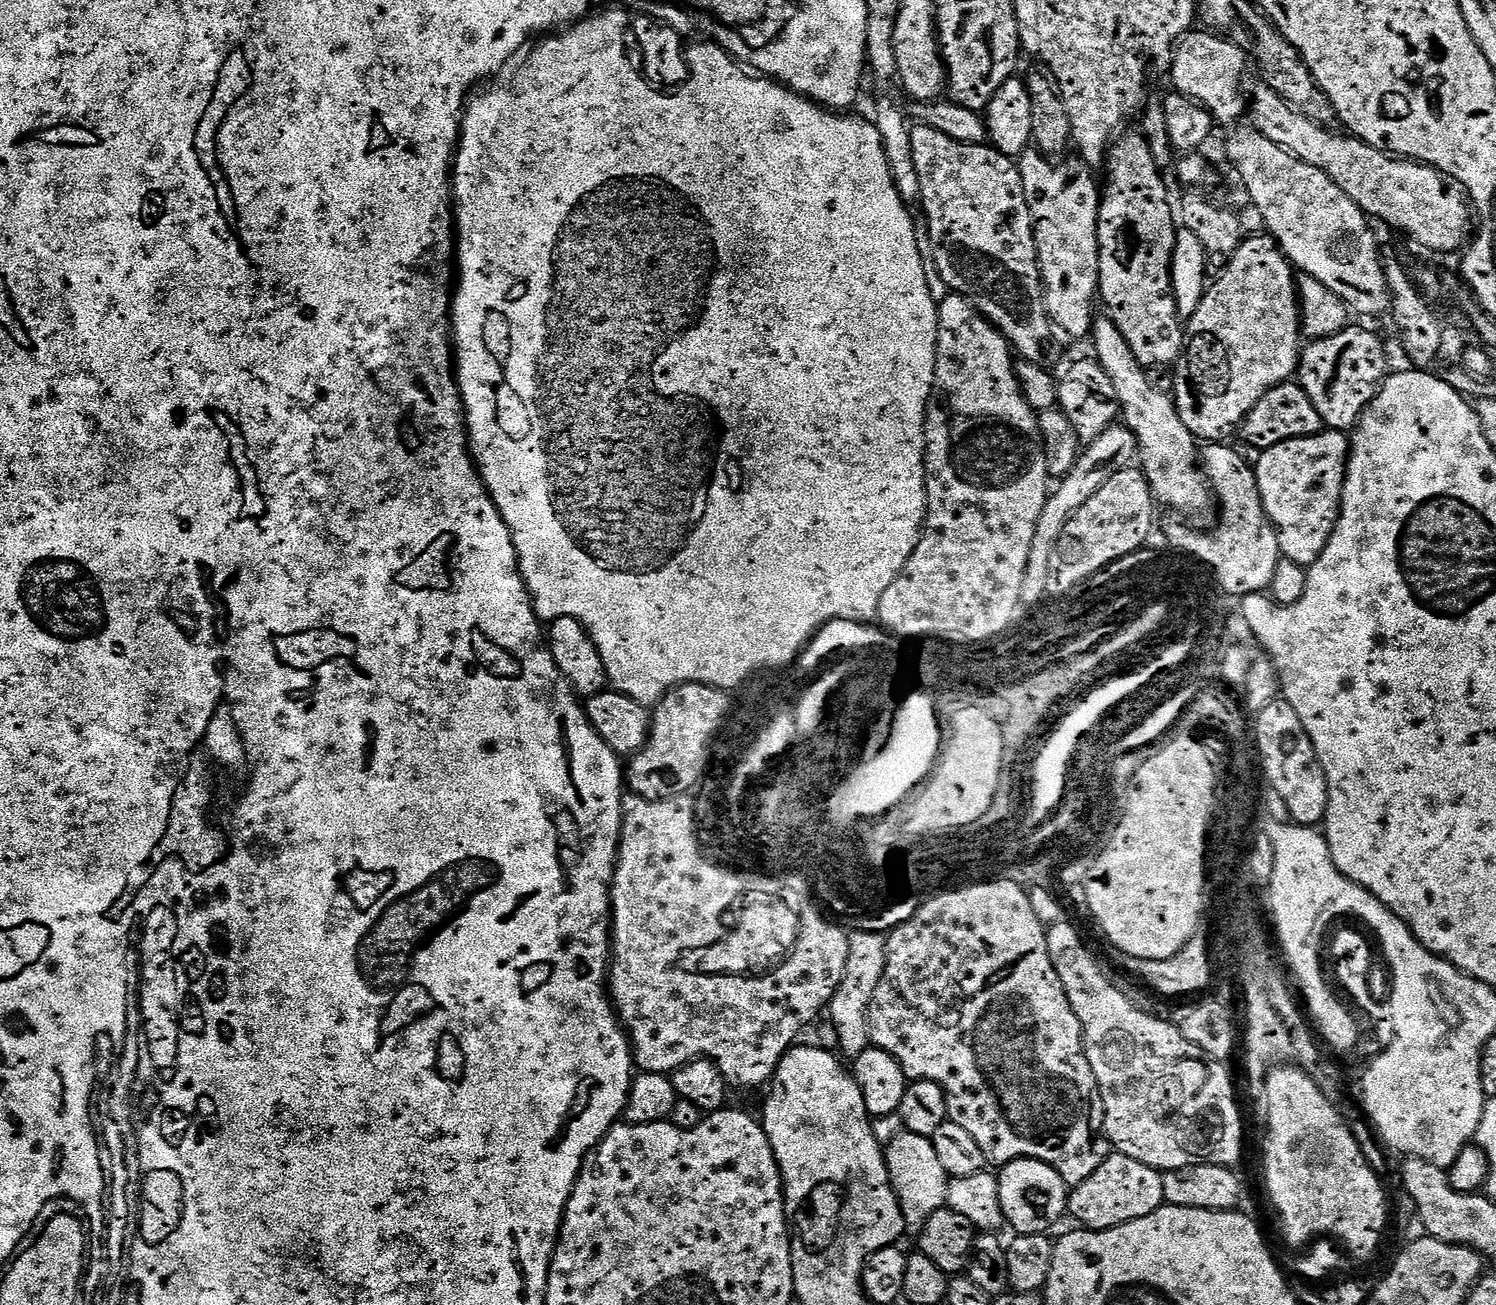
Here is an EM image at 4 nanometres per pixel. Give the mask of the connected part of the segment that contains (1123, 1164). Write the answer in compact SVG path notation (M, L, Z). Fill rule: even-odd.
M1119 1154L1105 1156L1102 1166L1098 1166L1098 1170L1094 1170L1086 1182L1075 1185L1068 1198L1070 1216L1080 1223L1077 1225L1093 1232L1110 1230L1126 1222L1146 1218L1162 1207L1165 1207L1165 1203L1161 1173L1142 1162L1134 1162L1134 1158Z

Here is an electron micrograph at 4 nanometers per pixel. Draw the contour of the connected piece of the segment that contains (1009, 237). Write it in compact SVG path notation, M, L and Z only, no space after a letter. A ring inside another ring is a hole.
M922 122L912 128L912 157L918 170L919 203L924 204L922 216L928 220L938 273L949 293L969 300L1008 339L1017 357L1044 364L1048 356L1044 343L1050 333L1050 321L1044 310L1044 288L1040 285L1034 230L1017 161L987 143L954 142L954 138L946 138L946 134Z

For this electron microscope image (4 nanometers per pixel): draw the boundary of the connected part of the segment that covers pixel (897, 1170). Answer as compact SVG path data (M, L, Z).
M907 1130L897 1134L886 1145L884 1161L888 1167L888 1177L892 1189L900 1203L904 1215L904 1223L909 1229L919 1229L938 1209L945 1207L948 1202L949 1176L942 1170L942 1161L934 1151L931 1139L922 1134L914 1134Z

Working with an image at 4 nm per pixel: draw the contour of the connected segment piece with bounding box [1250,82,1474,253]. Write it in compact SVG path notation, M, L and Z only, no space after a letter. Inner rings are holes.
M1260 82L1253 92L1251 89L1250 116L1251 112L1251 127L1270 138L1274 146L1282 146L1294 158L1322 170L1373 221L1381 220L1405 232L1414 243L1432 252L1459 253L1469 243L1474 228L1470 201L1438 169L1416 160L1389 156L1351 134L1335 136L1332 128L1323 128L1318 122L1310 122L1310 118L1302 118L1267 82Z

